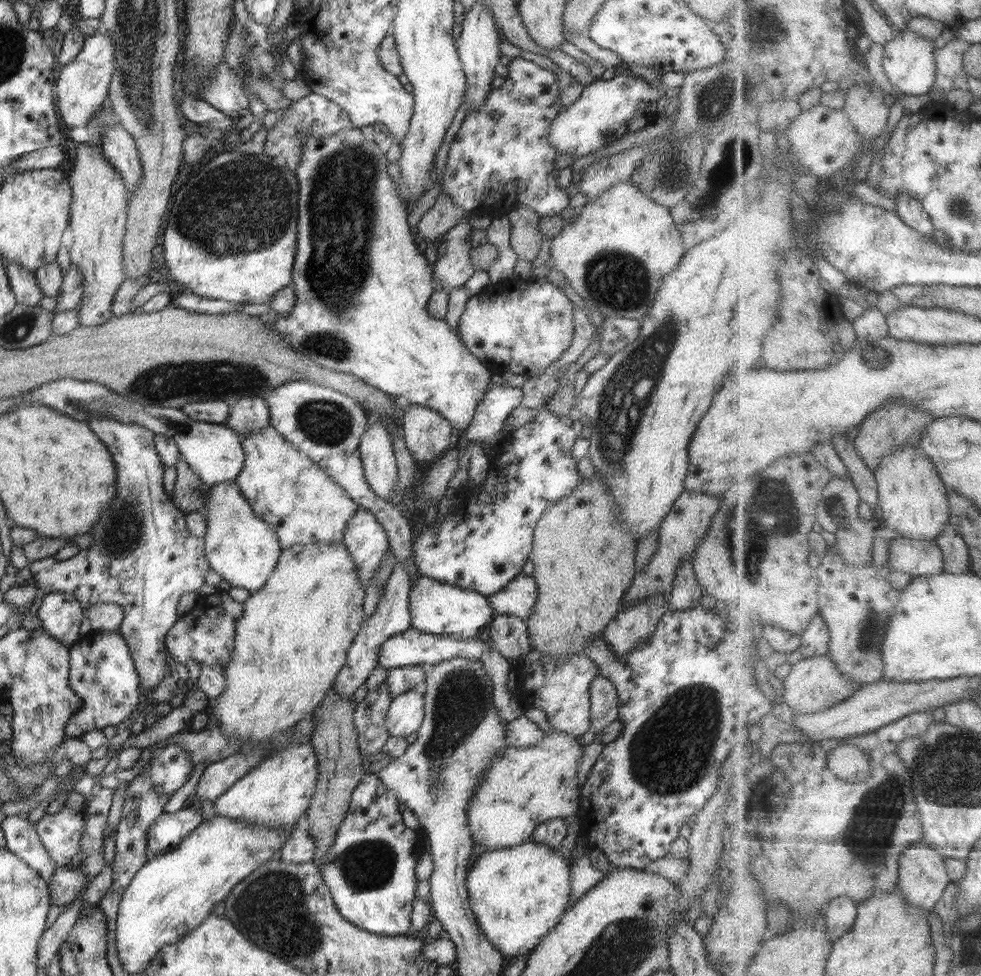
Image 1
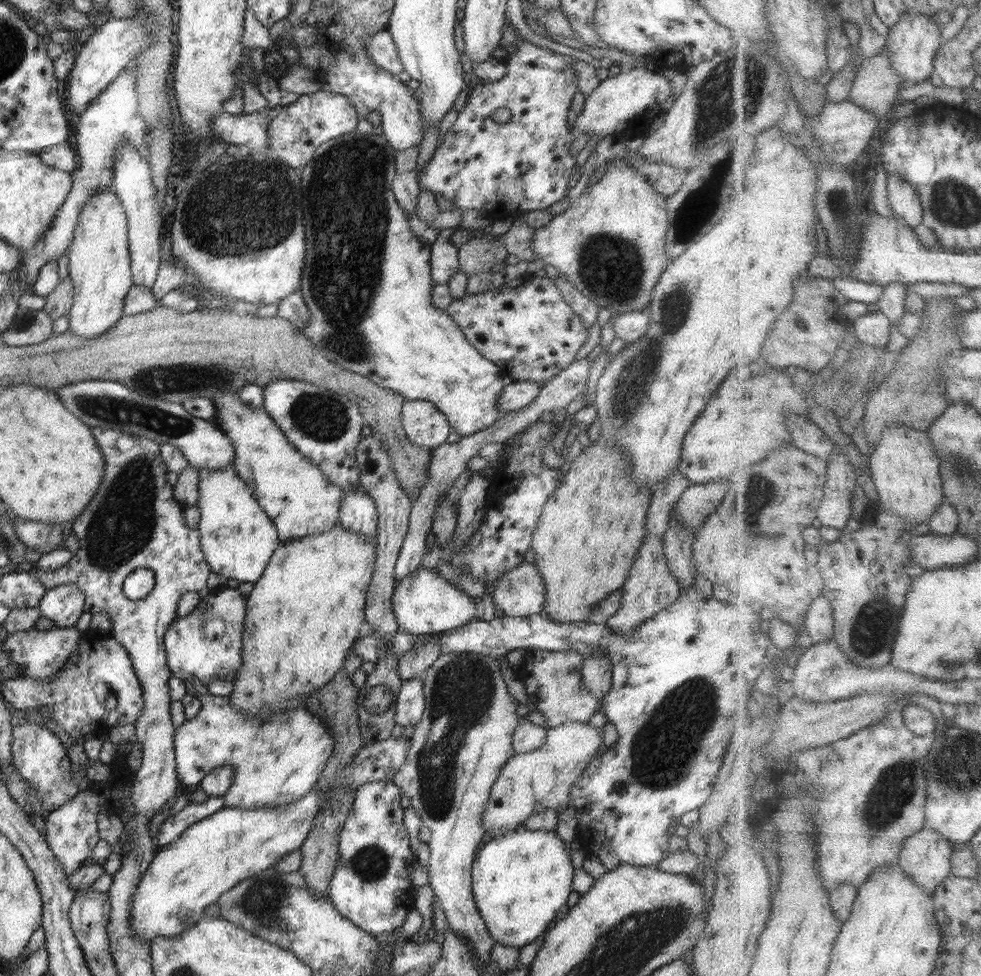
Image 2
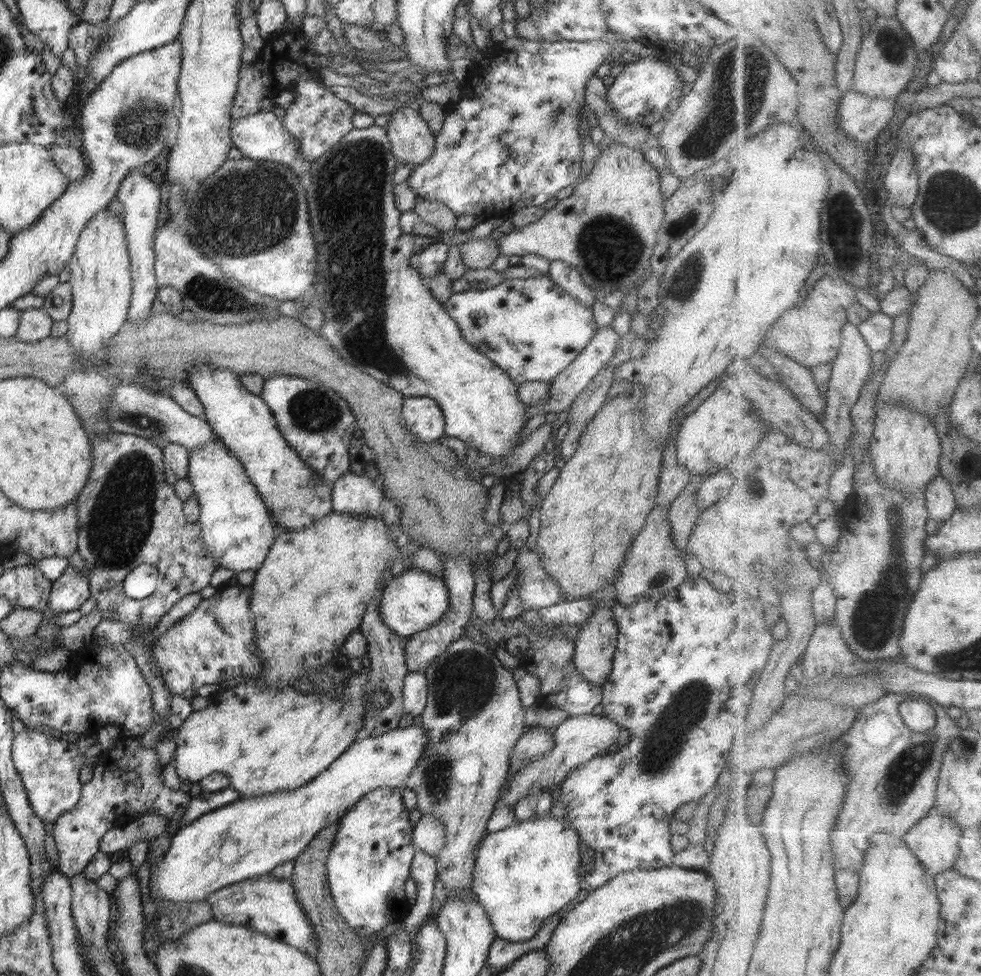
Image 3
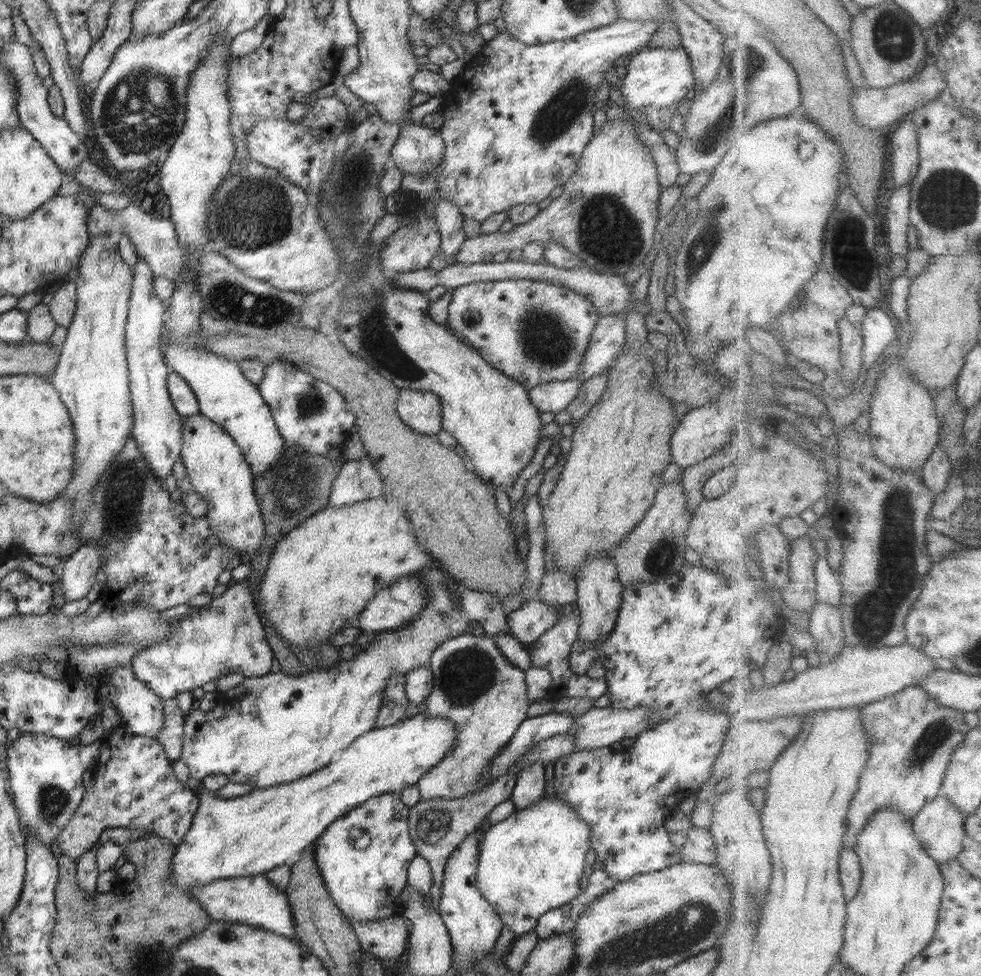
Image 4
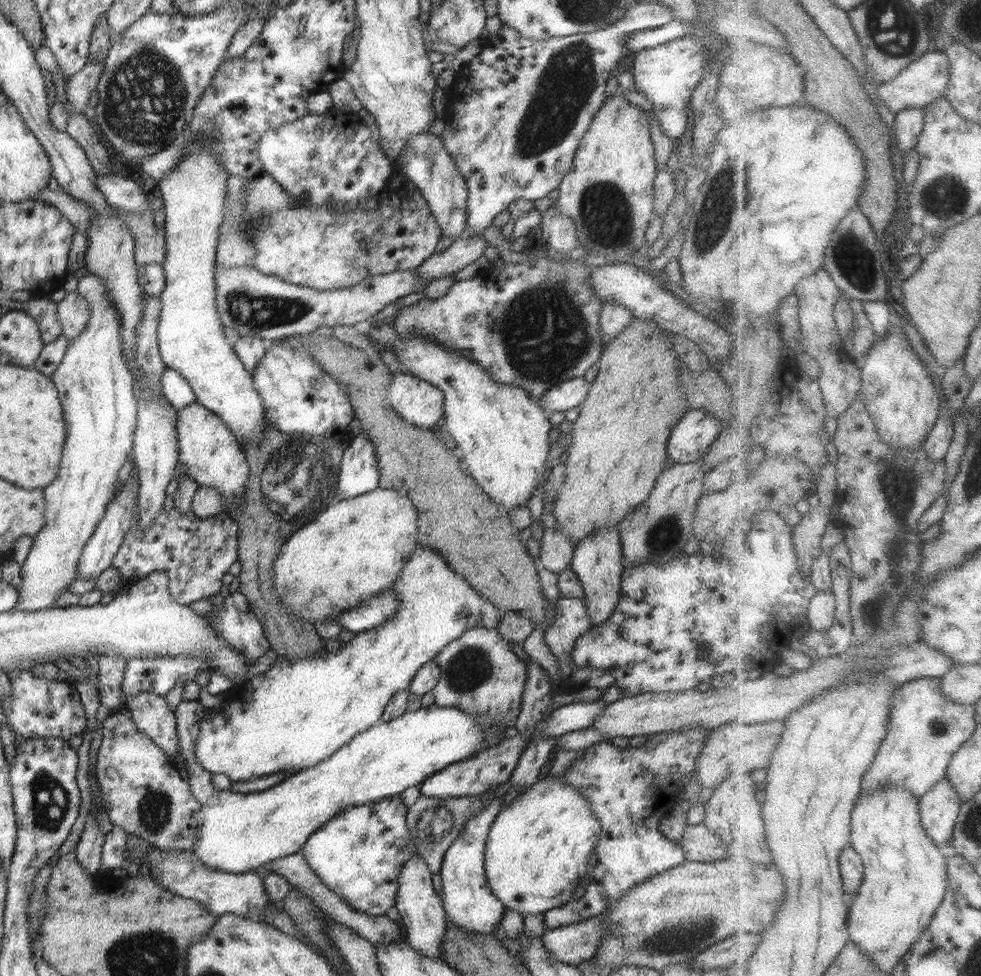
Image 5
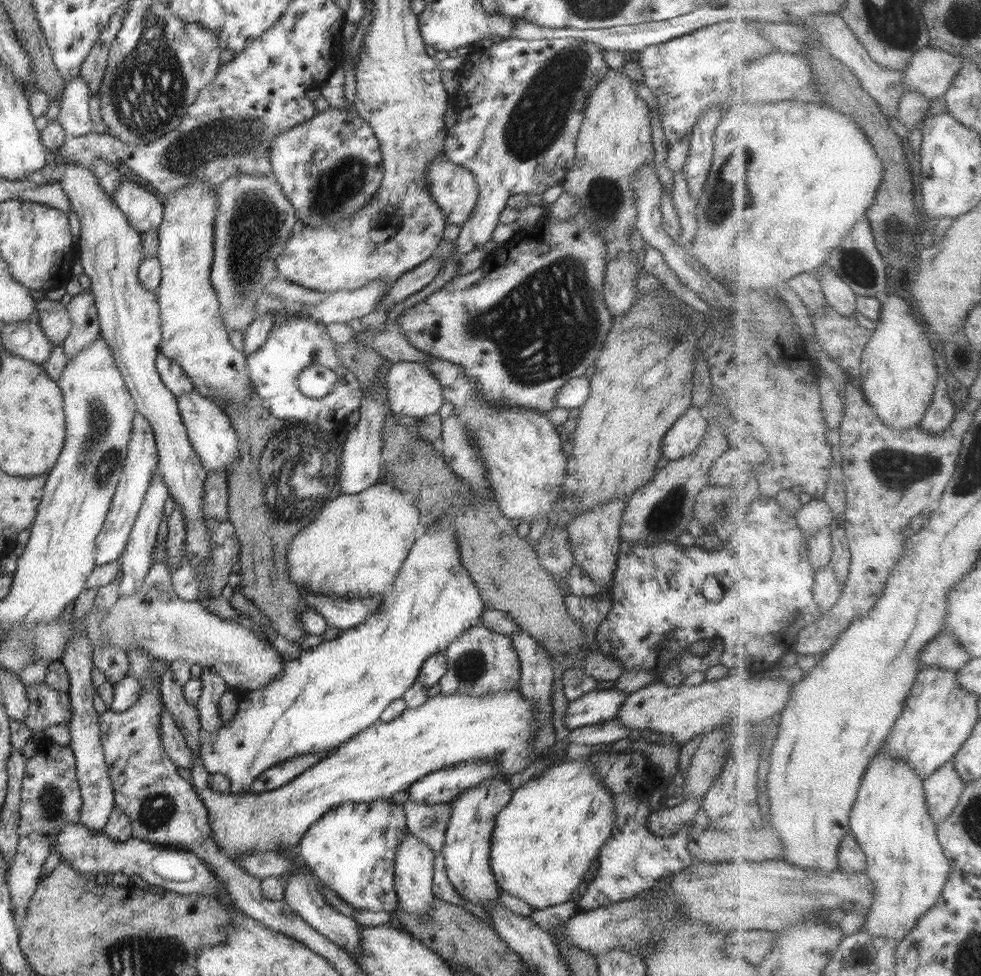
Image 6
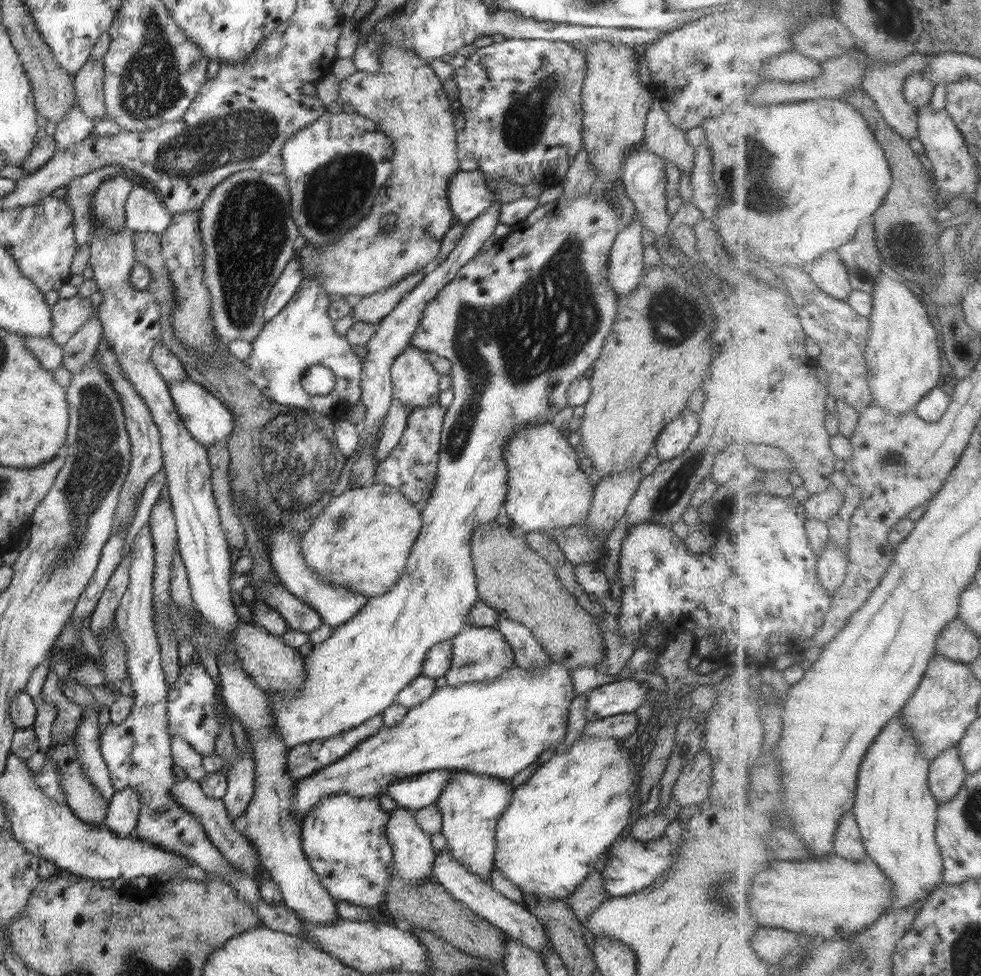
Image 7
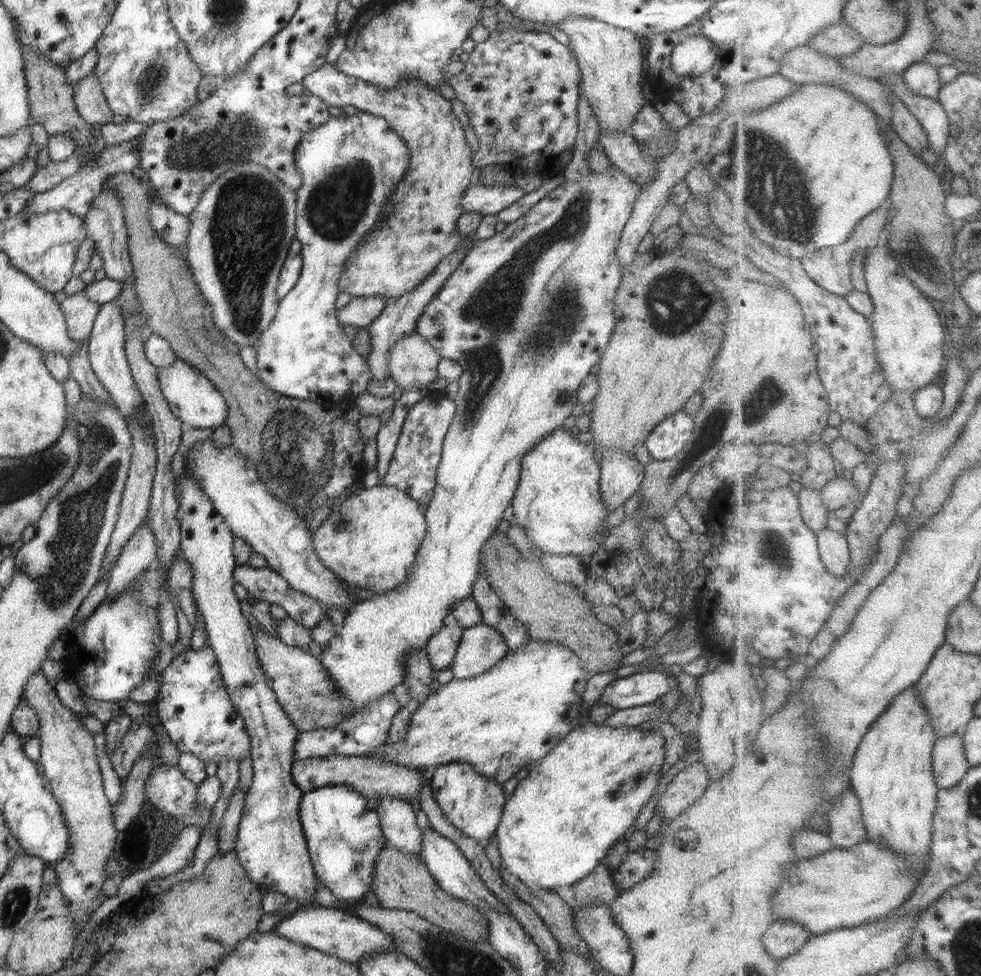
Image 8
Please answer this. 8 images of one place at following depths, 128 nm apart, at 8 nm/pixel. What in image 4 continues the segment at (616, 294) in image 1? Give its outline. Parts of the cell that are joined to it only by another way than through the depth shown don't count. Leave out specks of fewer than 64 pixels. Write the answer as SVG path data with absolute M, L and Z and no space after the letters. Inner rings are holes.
M606 120L590 142L586 144L576 172L570 180L563 184L562 194L555 198L549 206L540 210L533 220L514 225L510 232L494 232L493 234L468 237L455 257L454 264L474 264L484 261L488 255L500 252L511 253L523 250L529 243L538 242L542 247L553 241L572 255L579 257L586 267L596 273L610 273L624 276L636 266L643 264L653 248L657 223L662 216L659 210L660 186L659 169L649 148L640 142L634 126L628 120Z

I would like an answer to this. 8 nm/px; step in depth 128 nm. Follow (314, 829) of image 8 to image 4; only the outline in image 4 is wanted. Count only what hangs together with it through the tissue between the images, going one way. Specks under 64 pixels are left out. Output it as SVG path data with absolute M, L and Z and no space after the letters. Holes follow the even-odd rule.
M388 793L372 797L360 806L349 810L320 834L314 842L316 865L324 879L324 884L335 905L344 916L358 922L382 920L400 913L401 894L407 888L407 872L410 861L418 855L410 837L408 814L409 807L402 803L399 793Z

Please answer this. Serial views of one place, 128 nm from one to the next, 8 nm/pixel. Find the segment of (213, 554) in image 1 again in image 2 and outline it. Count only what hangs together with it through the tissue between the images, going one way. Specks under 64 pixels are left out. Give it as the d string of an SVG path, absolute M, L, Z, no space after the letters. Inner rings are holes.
M234 464L222 470L198 471L200 498L197 508L200 522L197 529L208 566L212 568L212 572L224 578L256 584L281 542L276 525L259 508L256 498L252 496L252 488L238 476Z

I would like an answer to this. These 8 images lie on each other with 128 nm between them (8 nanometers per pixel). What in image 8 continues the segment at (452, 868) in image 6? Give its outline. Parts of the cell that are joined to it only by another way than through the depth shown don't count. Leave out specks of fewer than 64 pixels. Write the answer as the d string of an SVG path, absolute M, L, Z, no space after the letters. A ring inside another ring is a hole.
M450 762L445 766L431 770L433 778L430 780L432 794L438 802L446 818L456 826L462 834L477 841L481 848L486 850L489 840L494 836L495 830L500 824L501 814L506 794L502 785L481 776L475 772L466 762Z

